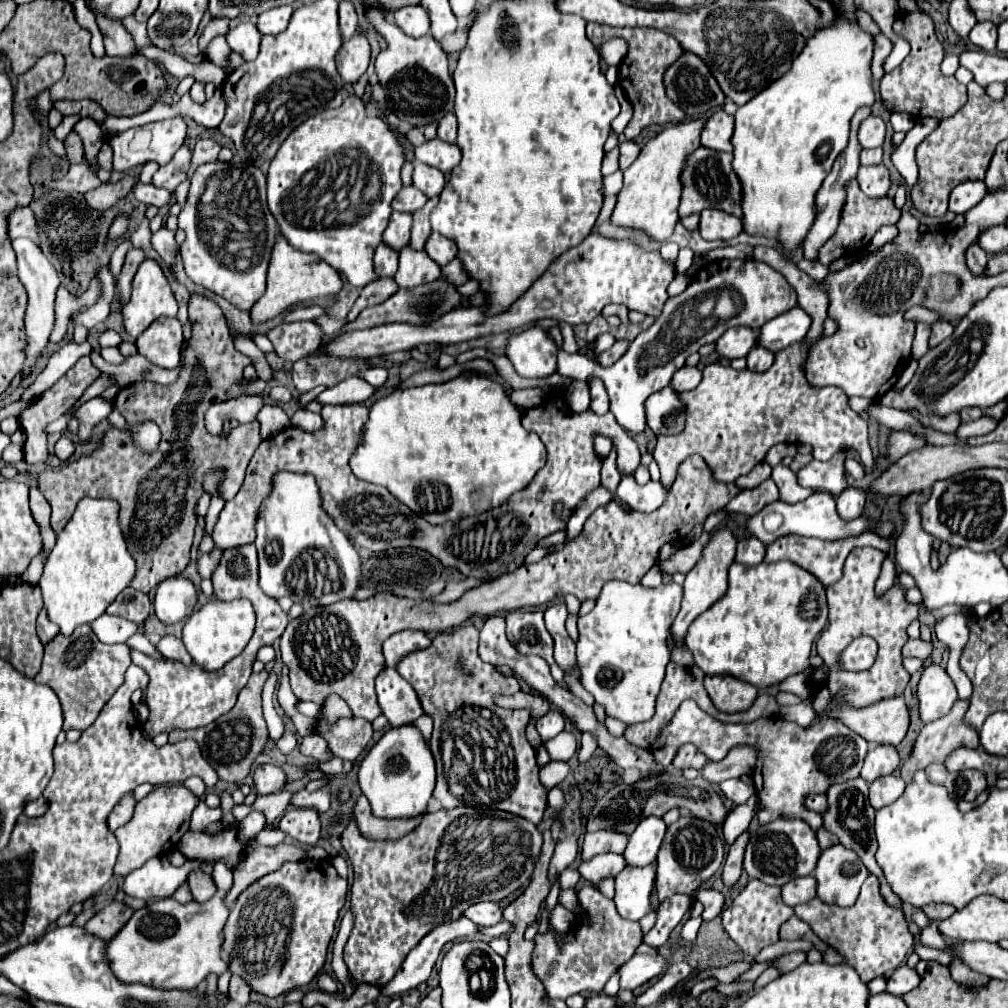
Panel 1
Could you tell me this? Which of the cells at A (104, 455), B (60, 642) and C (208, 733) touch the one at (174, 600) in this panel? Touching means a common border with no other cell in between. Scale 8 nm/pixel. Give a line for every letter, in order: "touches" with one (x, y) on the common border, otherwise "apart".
A: touches (166, 578)
B: apart
C: apart

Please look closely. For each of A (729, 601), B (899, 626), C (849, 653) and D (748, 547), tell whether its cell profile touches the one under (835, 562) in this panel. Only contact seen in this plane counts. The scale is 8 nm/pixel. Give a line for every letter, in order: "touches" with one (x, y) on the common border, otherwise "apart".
A: touches (799, 566)
B: touches (847, 557)
C: apart
D: touches (765, 553)

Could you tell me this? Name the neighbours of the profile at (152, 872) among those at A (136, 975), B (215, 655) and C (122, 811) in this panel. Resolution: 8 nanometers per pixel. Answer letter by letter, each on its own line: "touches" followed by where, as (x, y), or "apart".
A: touches (159, 899)
B: apart
C: apart

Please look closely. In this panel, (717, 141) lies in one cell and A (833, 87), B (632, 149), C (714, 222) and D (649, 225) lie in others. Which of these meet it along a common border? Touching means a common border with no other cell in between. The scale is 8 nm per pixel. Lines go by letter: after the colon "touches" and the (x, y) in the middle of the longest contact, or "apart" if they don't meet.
A: touches (732, 134)
B: apart
C: apart
D: touches (701, 132)

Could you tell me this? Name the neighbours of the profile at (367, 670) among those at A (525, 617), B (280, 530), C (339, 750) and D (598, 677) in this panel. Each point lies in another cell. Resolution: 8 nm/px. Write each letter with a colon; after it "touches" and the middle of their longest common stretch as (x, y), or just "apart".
A: touches (522, 609)
B: touches (345, 599)
C: touches (362, 718)
D: touches (617, 580)

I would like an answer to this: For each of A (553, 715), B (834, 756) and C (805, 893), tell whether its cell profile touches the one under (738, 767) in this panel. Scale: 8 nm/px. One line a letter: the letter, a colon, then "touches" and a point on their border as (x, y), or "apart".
A: apart
B: touches (737, 746)
C: apart

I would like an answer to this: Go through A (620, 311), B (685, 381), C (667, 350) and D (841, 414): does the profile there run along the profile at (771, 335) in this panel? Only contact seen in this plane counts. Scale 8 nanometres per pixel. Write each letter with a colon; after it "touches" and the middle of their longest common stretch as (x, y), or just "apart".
A: apart
B: apart
C: touches (777, 315)
D: touches (789, 344)

